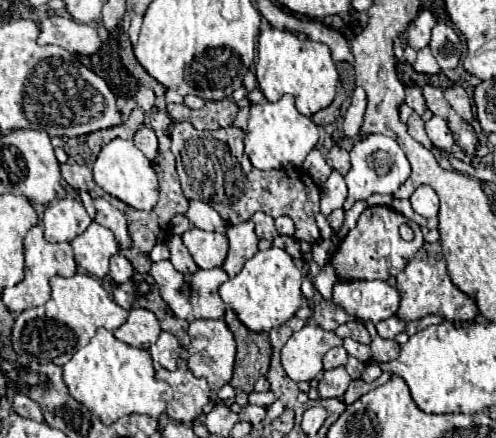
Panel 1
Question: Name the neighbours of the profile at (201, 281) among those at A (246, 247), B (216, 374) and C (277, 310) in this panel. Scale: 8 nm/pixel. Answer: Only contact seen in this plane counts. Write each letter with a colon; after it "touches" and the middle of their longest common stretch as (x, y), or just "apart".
A: touches (225, 271)
B: touches (207, 318)
C: touches (220, 295)

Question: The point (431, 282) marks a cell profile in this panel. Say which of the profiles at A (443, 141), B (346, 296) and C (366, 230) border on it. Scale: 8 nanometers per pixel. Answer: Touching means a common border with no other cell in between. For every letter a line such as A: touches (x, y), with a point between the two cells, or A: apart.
A: apart
B: touches (399, 299)
C: touches (409, 260)

